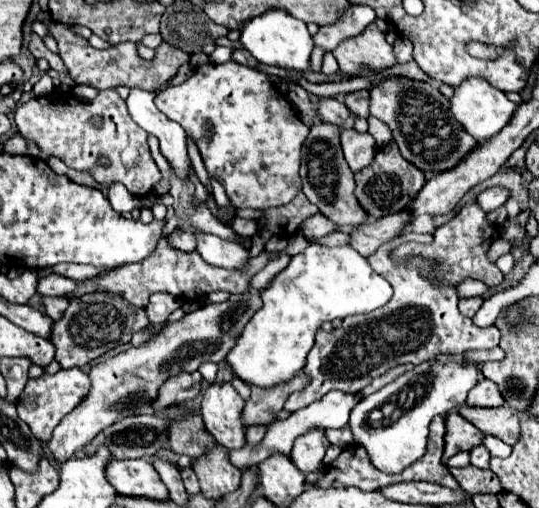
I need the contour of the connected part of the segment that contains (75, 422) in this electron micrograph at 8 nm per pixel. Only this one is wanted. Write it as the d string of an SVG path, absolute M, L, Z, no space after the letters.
M253 291L231 295L229 301L225 303L203 305L197 311L187 313L181 321L167 323L163 331L155 335L149 343L141 347L131 347L103 363L97 363L89 373L91 379L89 395L81 401L79 407L75 407L69 415L61 419L61 423L53 431L51 441L47 443L53 459L57 463L63 463L75 457L77 451L81 451L87 443L91 443L97 433L101 433L115 421L129 415L151 411L151 403L157 397L157 389L161 387L161 383L165 383L167 377L177 375L179 371L189 373L197 371L199 365L207 361L221 363L225 359L225 351L233 347L243 327L261 307L261 303L263 303L261 295Z

